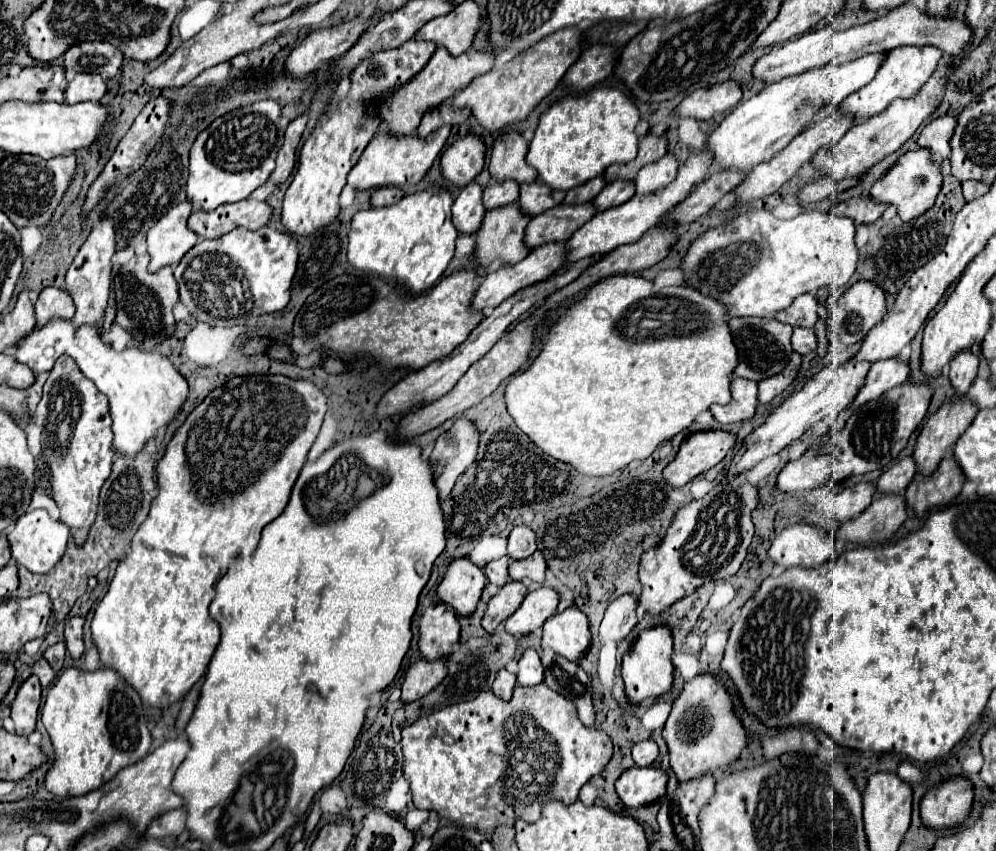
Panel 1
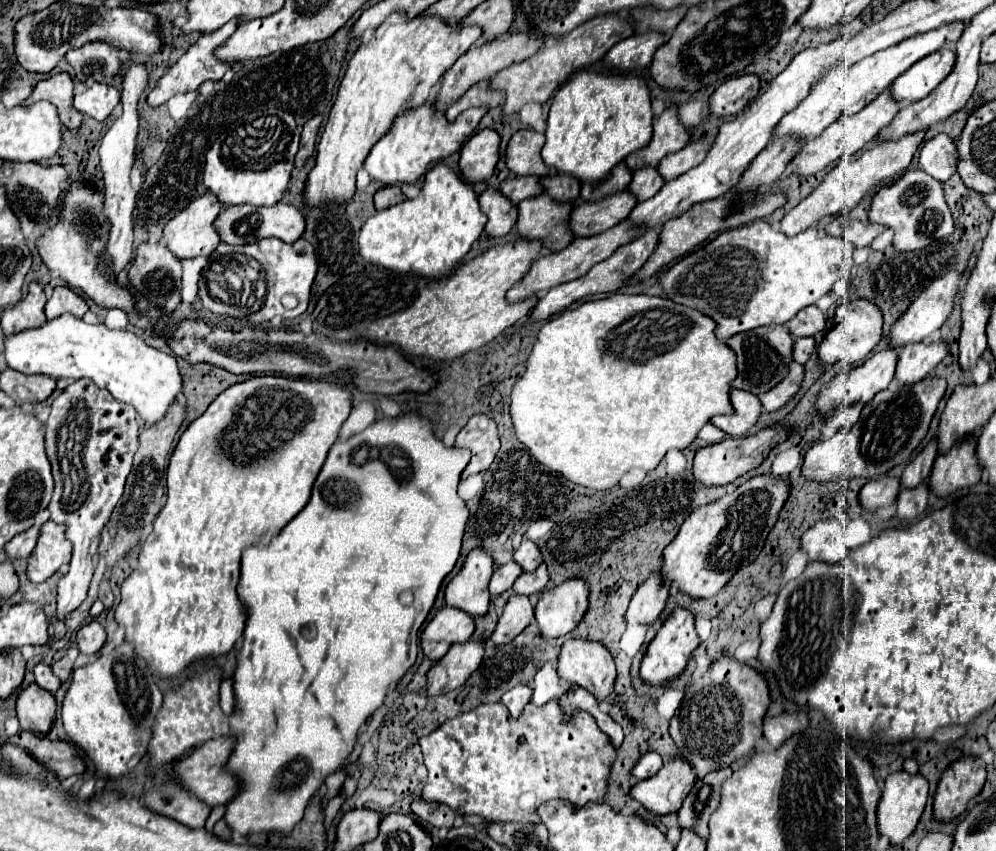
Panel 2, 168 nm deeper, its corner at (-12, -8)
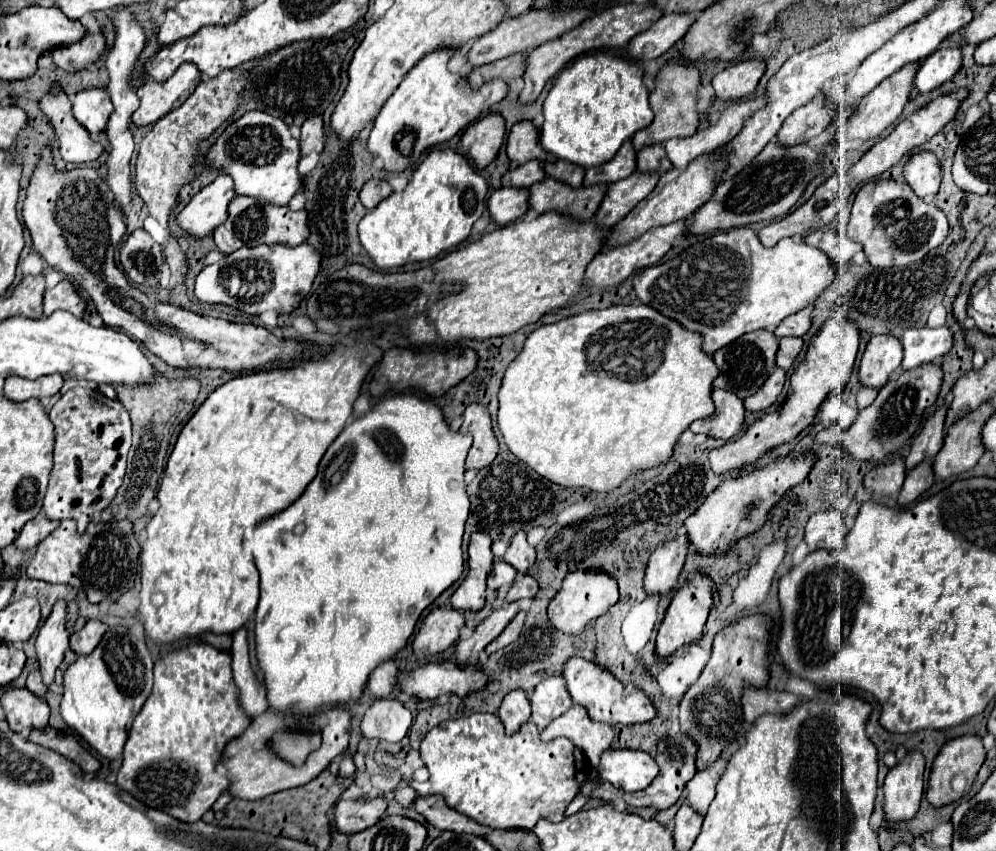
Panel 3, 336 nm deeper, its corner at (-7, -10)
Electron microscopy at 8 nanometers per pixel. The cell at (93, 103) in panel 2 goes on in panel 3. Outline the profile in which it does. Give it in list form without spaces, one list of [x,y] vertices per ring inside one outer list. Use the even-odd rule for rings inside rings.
[[[103,88],[81,90],[73,100],[73,116],[91,134],[99,134],[101,130],[105,130],[111,112],[113,112],[113,104]]]

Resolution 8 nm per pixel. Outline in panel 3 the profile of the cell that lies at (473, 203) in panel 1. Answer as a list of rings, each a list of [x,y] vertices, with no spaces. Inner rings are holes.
[[[501,188],[493,192],[487,200],[487,208],[495,224],[505,226],[515,222],[527,212],[527,190],[517,190],[517,188]]]

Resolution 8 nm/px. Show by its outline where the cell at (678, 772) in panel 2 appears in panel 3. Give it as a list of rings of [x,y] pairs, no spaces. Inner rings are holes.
[[[673,730],[669,736],[665,736],[659,744],[657,744],[657,756],[655,756],[655,760],[657,760],[657,764],[659,764],[659,774],[657,774],[657,778],[645,788],[645,790],[641,790],[641,792],[633,792],[633,794],[627,794],[627,792],[623,792],[621,788],[615,788],[613,784],[607,784],[607,782],[603,782],[601,786],[597,786],[597,788],[593,788],[591,784],[585,784],[583,788],[581,788],[581,792],[583,794],[591,794],[591,798],[601,798],[601,800],[605,800],[605,802],[613,802],[613,800],[617,800],[617,798],[621,798],[621,800],[625,800],[629,806],[655,806],[657,810],[667,810],[667,808],[671,808],[677,800],[679,800],[679,796],[681,796],[681,792],[683,792],[683,788],[685,788],[685,784],[695,776],[695,752],[697,752],[697,746],[693,744],[693,740],[689,738],[689,736],[685,736],[683,732],[679,732],[679,730]]]

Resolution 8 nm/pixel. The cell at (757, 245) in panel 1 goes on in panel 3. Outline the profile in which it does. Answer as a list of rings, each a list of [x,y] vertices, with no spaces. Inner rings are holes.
[[[743,226],[727,232],[717,232],[703,242],[695,242],[669,262],[639,270],[633,278],[633,286],[637,298],[643,304],[657,308],[661,314],[681,322],[689,330],[701,332],[705,338],[703,350],[707,354],[713,354],[747,332],[761,328],[775,330],[783,318],[811,304],[835,280],[835,276],[835,268],[827,256],[823,256],[823,252],[817,248],[805,244],[801,238],[783,238],[773,248],[767,248],[759,242],[755,230]]]

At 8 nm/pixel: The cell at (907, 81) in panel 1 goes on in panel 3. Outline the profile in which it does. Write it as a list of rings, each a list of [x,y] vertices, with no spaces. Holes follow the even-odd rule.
[[[939,48],[927,56],[923,64],[917,68],[917,76],[913,80],[913,90],[919,94],[931,92],[941,86],[945,80],[953,78],[961,68],[961,50],[959,48]]]

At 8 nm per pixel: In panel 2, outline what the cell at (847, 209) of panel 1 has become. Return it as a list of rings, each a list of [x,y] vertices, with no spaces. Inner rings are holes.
[[[838,216],[824,228],[824,232],[830,236],[844,238],[854,248],[864,248],[878,234],[884,232],[884,226],[872,226],[872,222],[858,222],[858,220],[850,220],[846,216]]]

